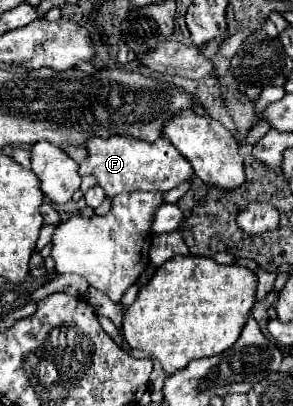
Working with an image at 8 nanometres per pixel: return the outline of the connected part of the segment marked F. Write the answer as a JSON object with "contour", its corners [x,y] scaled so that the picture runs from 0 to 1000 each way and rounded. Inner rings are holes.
{"contour":[[[386,333],[386,337],[324,337],[290,352],[297,387],[270,406],[270,431],[317,431],[331,451],[358,466],[365,485],[392,485],[420,470],[549,470],[570,475],[611,451],[659,436],[652,401],[563,342],[509,352],[488,342],[461,342],[440,333]]]}

